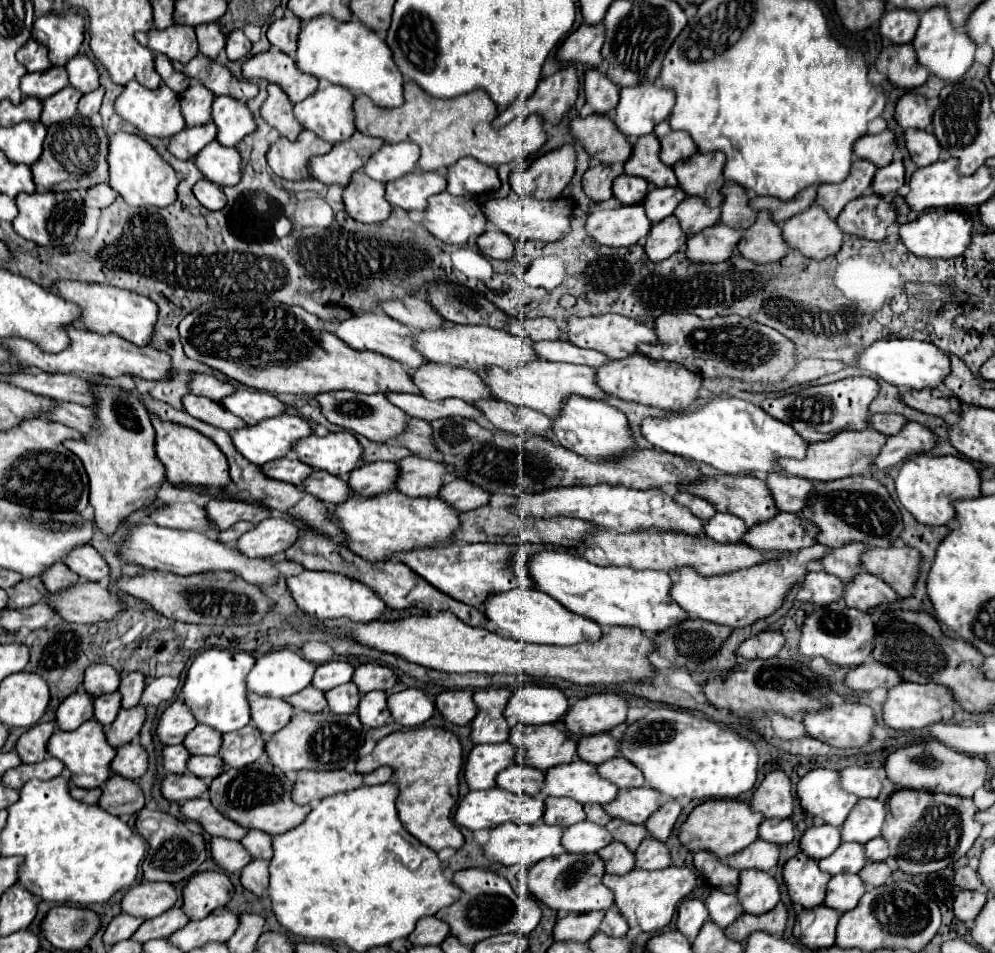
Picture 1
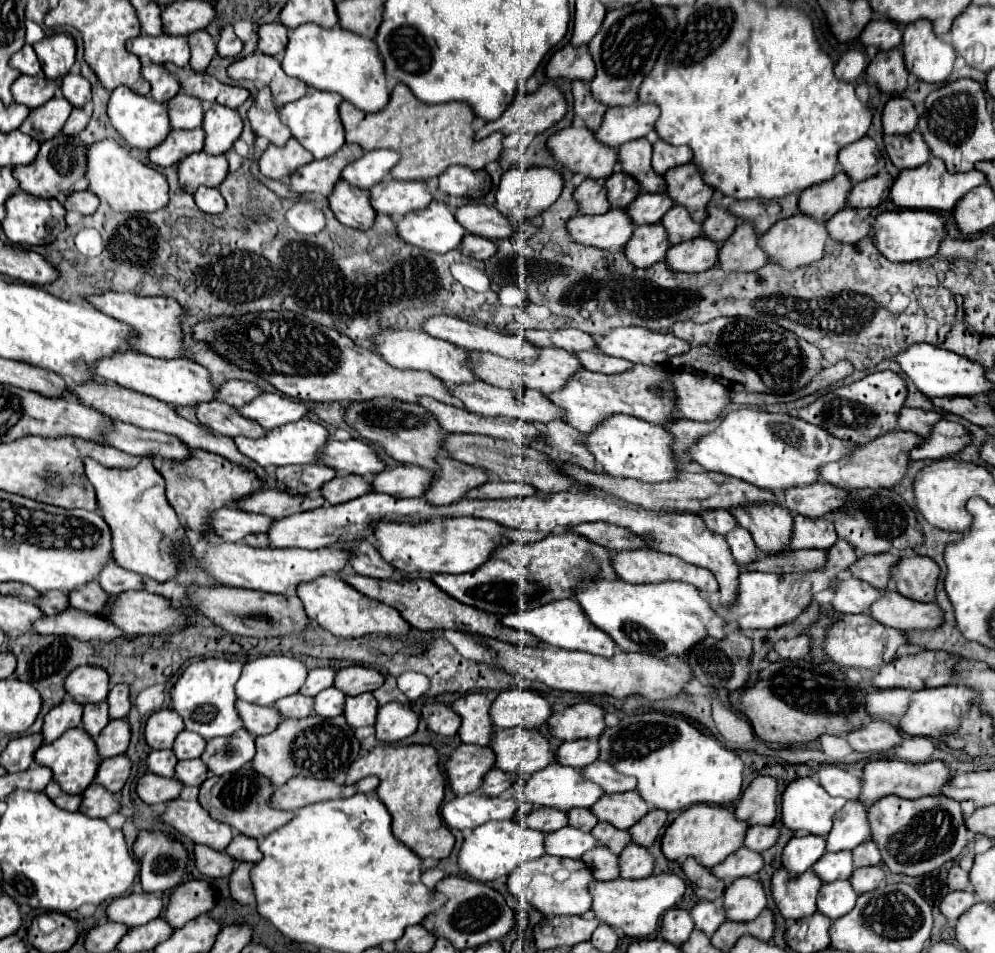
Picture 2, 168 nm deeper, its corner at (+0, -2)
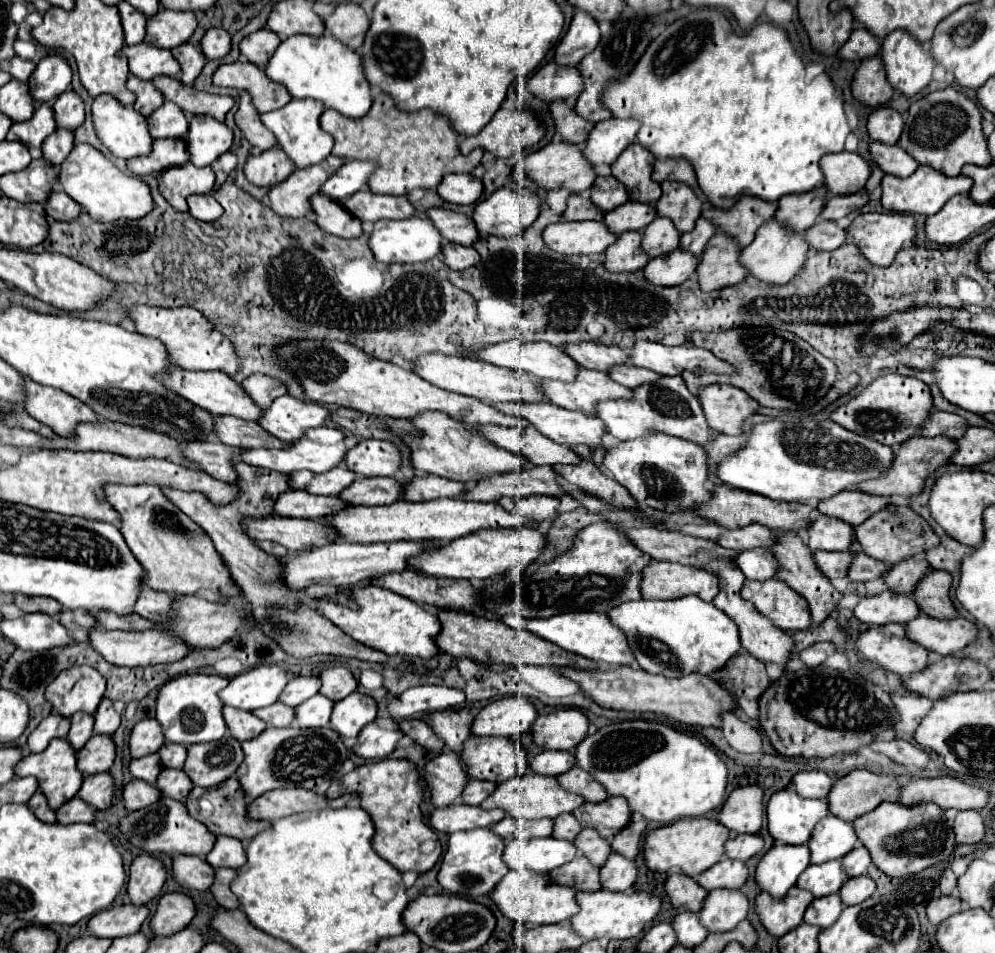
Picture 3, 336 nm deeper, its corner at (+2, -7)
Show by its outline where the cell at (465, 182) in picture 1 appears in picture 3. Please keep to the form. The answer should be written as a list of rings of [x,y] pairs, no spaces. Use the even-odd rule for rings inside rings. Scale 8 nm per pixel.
[[[452,173],[446,175],[438,185],[438,195],[448,203],[472,205],[482,195],[482,181],[470,173]]]

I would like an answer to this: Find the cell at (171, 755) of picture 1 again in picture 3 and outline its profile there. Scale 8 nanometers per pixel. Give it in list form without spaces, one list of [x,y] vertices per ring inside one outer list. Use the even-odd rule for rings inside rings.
[[[152,753],[152,755],[146,755],[146,757],[140,757],[140,759],[132,759],[130,765],[128,765],[128,771],[132,773],[132,777],[140,779],[140,781],[146,781],[150,785],[156,785],[156,777],[160,773],[160,759],[158,759],[158,753]]]

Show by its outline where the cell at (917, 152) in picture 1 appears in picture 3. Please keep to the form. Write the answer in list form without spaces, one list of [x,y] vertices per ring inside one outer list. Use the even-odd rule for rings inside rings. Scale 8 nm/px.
[[[874,141],[870,143],[870,157],[884,173],[894,177],[908,177],[918,167],[900,145],[882,145],[880,141]]]

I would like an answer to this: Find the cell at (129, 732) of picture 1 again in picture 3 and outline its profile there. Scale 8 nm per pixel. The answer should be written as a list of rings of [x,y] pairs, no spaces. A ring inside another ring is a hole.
[[[94,735],[80,751],[76,751],[76,767],[84,775],[94,775],[94,773],[104,773],[112,767],[116,757],[116,747],[110,737],[106,735]]]

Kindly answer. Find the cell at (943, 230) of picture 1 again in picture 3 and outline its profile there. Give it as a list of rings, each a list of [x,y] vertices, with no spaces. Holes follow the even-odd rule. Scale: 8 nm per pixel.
[[[860,213],[846,229],[848,241],[856,243],[862,257],[874,265],[884,265],[884,267],[888,267],[894,261],[900,247],[914,241],[914,235],[916,235],[914,219],[904,213]]]

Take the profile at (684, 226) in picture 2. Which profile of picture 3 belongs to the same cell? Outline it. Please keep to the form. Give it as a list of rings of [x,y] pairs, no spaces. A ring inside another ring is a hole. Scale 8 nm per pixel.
[[[656,217],[642,231],[642,249],[648,257],[658,257],[674,251],[680,243],[680,233],[674,229],[672,221],[666,217]]]

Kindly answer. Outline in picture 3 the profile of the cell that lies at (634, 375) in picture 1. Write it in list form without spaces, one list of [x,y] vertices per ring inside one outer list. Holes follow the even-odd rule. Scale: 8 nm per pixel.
[[[714,383],[700,389],[700,403],[706,413],[708,425],[726,435],[740,435],[744,421],[758,413],[762,405],[758,401],[750,399],[746,391],[726,385],[726,383]]]

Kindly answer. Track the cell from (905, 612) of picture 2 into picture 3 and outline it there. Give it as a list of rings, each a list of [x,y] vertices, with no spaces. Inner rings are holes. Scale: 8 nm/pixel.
[[[920,613],[914,621],[906,623],[906,629],[910,639],[940,655],[954,655],[978,639],[976,623],[966,621],[964,617],[940,621]]]

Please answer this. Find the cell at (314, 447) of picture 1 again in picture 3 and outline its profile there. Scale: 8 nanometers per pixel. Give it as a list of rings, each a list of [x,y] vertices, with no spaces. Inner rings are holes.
[[[366,439],[346,453],[346,467],[362,477],[392,477],[400,471],[402,455],[392,441]]]

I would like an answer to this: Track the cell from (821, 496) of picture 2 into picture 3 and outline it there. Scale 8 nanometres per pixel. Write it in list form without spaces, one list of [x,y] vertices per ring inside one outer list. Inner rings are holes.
[[[854,489],[854,491],[842,491],[842,493],[834,495],[832,499],[820,501],[818,511],[826,513],[830,517],[838,517],[838,519],[850,523],[852,527],[858,527],[870,515],[882,511],[882,507],[886,507],[886,503],[892,503],[890,497],[866,495],[864,491]]]

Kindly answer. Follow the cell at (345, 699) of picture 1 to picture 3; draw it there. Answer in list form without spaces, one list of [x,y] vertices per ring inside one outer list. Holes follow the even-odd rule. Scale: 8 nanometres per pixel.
[[[314,695],[308,701],[300,703],[294,711],[294,725],[298,727],[326,727],[332,715],[332,701],[324,695]]]

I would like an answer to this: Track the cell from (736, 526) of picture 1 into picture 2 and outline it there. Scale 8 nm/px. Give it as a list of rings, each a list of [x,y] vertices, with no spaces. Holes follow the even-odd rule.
[[[736,526],[736,530],[730,530],[724,538],[726,538],[728,546],[730,546],[732,556],[736,558],[736,562],[740,566],[744,566],[746,562],[752,562],[756,558],[756,544],[754,544],[748,530]]]

